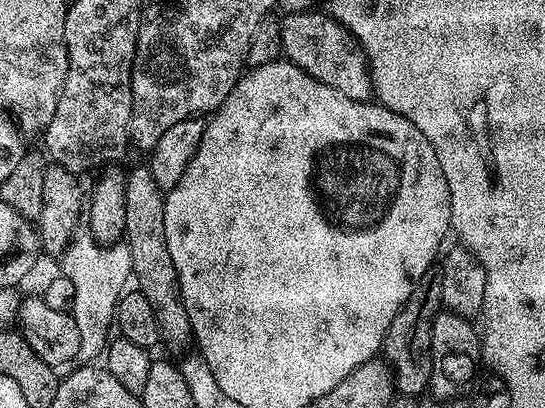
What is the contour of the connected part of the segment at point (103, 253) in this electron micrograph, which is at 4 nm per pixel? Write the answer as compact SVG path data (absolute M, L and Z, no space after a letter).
M78 238L61 259L62 274L68 277L75 288L75 300L70 315L79 329L80 337L79 352L76 353L75 359L56 368L58 378L61 379L80 366L96 362L104 354L111 338L109 329L112 330L116 318L117 304L128 288L127 281L130 282L132 278L133 266L128 244L121 241L98 243L94 238L88 238Z

